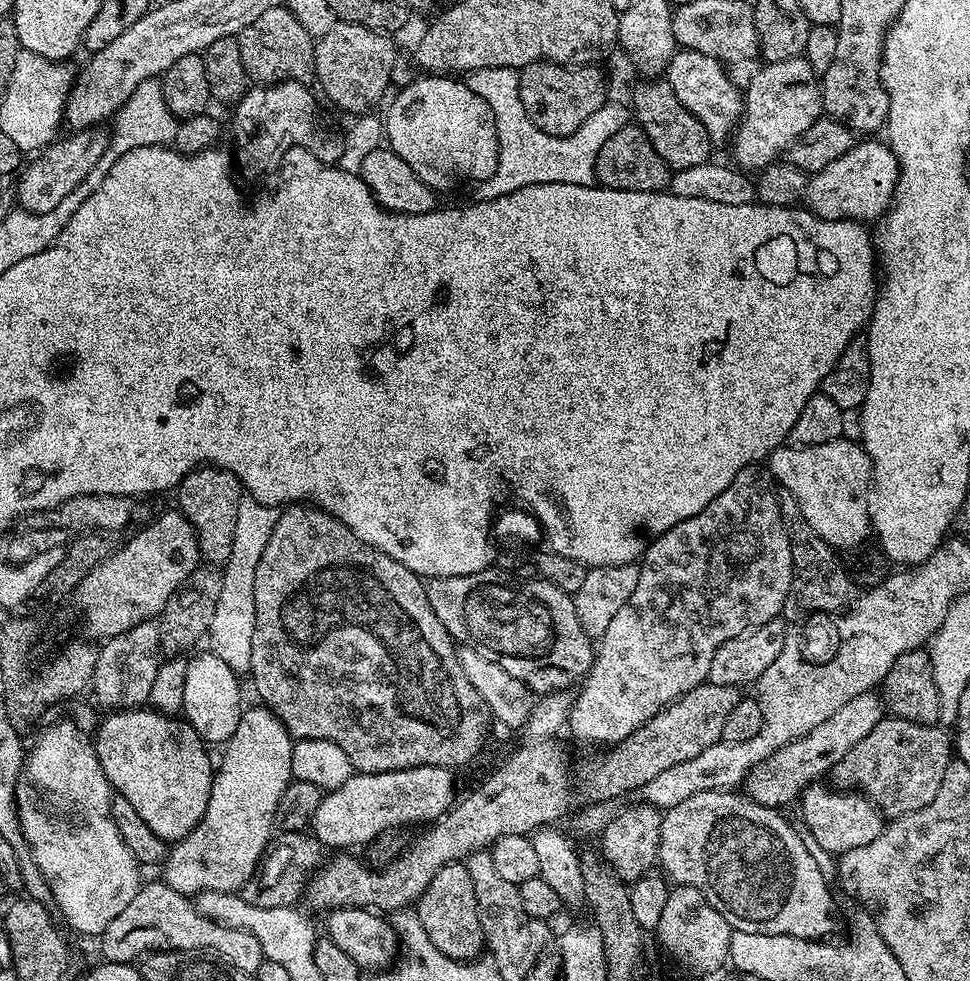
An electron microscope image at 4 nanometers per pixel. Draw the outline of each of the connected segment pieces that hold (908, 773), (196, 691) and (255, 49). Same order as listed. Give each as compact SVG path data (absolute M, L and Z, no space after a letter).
M883 718L874 726L870 734L862 741L855 743L846 756L830 771L831 783L840 790L851 790L865 796L880 811L881 817L895 818L905 816L914 810L922 810L938 794L938 786L942 786L942 774L946 774L948 761L953 759L954 744L944 732L943 727L936 724L919 724L909 720Z
M211 650L199 652L197 651L188 660L186 666L186 694L182 716L200 735L201 740L209 745L224 746L237 729L242 713L241 677L230 666L226 666L226 662L222 662L222 658L218 658L215 652Z
M287 6L265 10L259 18L254 18L239 34L242 50L242 66L246 66L249 81L260 86L281 84L287 80L308 82L314 76L313 36L294 18Z

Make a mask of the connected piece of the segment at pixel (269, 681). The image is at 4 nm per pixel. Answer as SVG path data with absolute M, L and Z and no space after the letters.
M307 502L285 507L280 512L274 530L270 530L270 542L258 558L258 571L254 573L254 638L250 646L252 684L260 695L259 703L275 714L284 724L289 735L296 740L306 738L329 739L346 754L357 773L393 772L418 766L434 766L459 770L480 752L484 739L490 736L490 713L482 694L470 686L470 678L460 665L457 645L448 631L438 622L428 601L425 581L413 574L402 562L394 562L390 554L382 554L374 546L359 540L346 525L329 512L324 512Z

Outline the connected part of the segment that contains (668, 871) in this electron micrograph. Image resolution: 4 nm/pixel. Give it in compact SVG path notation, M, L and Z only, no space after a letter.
M736 790L702 791L691 795L661 815L659 867L665 869L662 870L673 883L694 886L737 932L790 934L807 940L831 937L836 928L836 904L816 861L817 853L804 845L805 837L800 837L780 814L777 809L759 805Z

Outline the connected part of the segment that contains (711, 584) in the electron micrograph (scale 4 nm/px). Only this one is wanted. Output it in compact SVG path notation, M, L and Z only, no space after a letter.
M760 466L738 470L734 482L730 482L730 486L726 486L726 490L722 490L722 494L718 494L718 498L714 498L714 502L710 502L706 510L698 510L698 514L694 514L694 518L686 518L686 522L678 522L678 526L666 530L666 534L662 534L648 545L648 549L639 561L638 586L634 586L634 594L630 594L630 602L626 602L622 610L618 610L618 615L610 621L610 626L606 626L606 630L598 638L592 658L592 668L576 692L576 701L570 710L567 731L572 732L573 738L581 740L584 744L604 744L603 746L621 744L631 732L638 730L650 718L654 718L654 714L658 714L670 702L694 690L694 686L705 683L710 662L714 662L714 654L718 646L722 646L722 642L730 642L730 638L738 638L738 634L742 634L748 628L775 620L783 613L784 603L792 585L788 580L788 551L791 549L788 530L780 517L778 492L771 475Z

